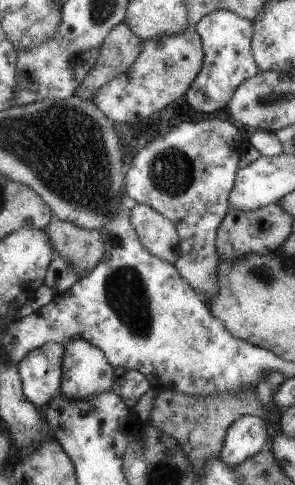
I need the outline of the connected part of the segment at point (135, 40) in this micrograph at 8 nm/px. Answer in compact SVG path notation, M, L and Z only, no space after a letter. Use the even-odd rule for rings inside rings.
M125 22L117 24L104 39L96 64L84 77L74 95L92 101L99 88L129 70L142 52L142 43L143 40Z

